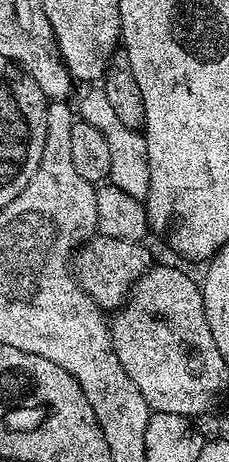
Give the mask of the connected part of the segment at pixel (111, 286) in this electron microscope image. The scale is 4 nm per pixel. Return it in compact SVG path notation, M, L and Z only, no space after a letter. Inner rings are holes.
M93 235L74 254L76 282L101 309L115 311L121 308L127 302L136 280L153 264L154 258L146 246L144 241Z

